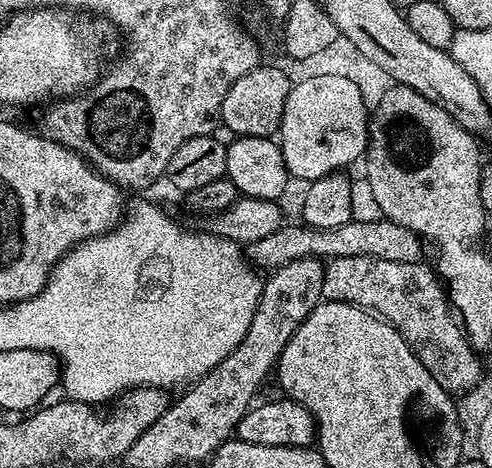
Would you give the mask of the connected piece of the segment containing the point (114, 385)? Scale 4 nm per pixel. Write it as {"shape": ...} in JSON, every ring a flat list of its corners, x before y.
{"shape":[[155,203,136,204,127,209,126,215,110,232,103,232,100,236,93,236,77,244,71,252,67,252,56,265,48,285,37,296,28,300,28,320,32,324,20,324,20,344,23,348,43,348,55,353,59,344,65,344,72,353,68,362,62,368,62,388,69,392,73,401,81,400,84,404,100,404,103,400,119,397,121,394,137,387,171,389,171,384,180,384,183,380,199,377,218,366,243,340,243,336,251,329,251,320,255,316,256,308,260,304,262,280,255,276,253,265,246,259,241,245,235,240,229,240,223,234,211,236,208,232,180,232,180,228,167,216,163,207]]}

